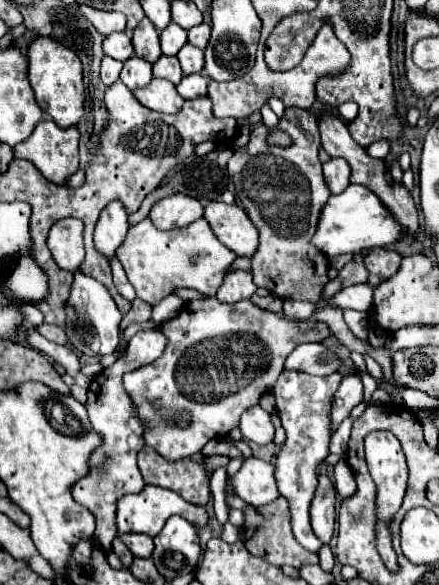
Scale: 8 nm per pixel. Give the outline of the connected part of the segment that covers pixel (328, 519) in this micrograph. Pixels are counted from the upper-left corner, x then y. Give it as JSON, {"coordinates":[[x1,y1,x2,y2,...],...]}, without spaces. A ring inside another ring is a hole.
{"coordinates":[[320,475,316,497,314,497,312,509,310,509,310,521,312,521,312,529,314,529,316,537,322,543,330,543,330,539,334,535,334,523,336,523,337,517,336,496,334,483,326,475]]}

